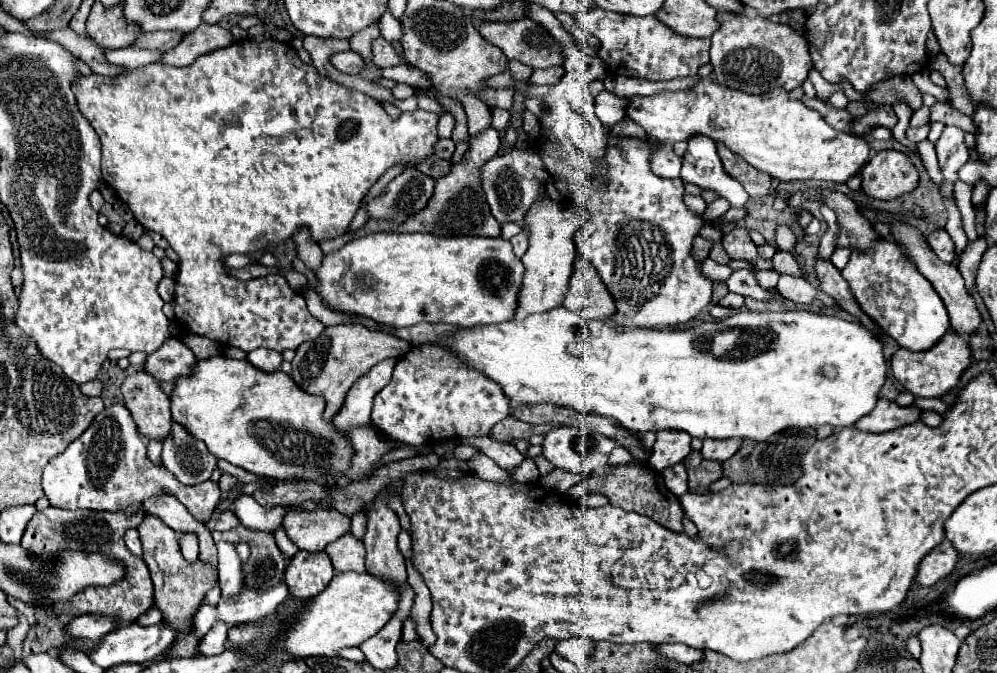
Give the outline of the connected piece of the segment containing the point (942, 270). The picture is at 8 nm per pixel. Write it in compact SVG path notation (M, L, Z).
M895 222L893 224L893 236L895 236L895 242L897 244L903 244L907 248L907 252L911 254L911 260L913 264L917 266L917 270L933 284L933 288L941 294L941 300L949 312L949 318L951 318L951 330L955 330L957 334L961 336L971 336L979 330L981 326L981 314L979 310L975 308L975 300L973 296L967 292L965 284L963 284L963 278L957 270L955 264L947 264L947 262L941 262L935 252L927 246L923 234L919 232L919 228L915 226L909 226L909 224L903 224L903 222Z

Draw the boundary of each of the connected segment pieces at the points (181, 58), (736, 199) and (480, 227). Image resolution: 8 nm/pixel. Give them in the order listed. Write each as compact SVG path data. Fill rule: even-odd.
M201 22L199 30L193 30L173 50L165 52L161 62L167 66L189 66L195 62L197 56L219 48L227 48L231 44L233 44L233 36L229 30L225 30L219 24Z
M695 136L689 140L689 148L683 154L683 168L679 178L685 184L695 184L703 190L713 190L721 198L729 200L731 206L745 206L749 194L739 182L723 172L721 160L715 150L715 142L705 136Z
M487 128L485 132L481 132L477 138L471 138L469 150L467 150L467 162L459 162L453 164L451 172L443 178L437 180L435 184L435 194L431 198L431 202L427 202L427 206L419 212L415 212L415 216L409 216L403 224L391 222L391 220L373 220L369 218L367 224L359 230L359 232L345 232L339 238L329 238L321 242L321 250L325 254L329 254L331 250L339 250L341 246L345 246L349 240L359 238L363 234L371 234L377 230L391 230L391 232L427 232L427 234L435 234L435 236L501 236L501 224L493 218L493 214L489 212L489 204L485 202L485 194L481 188L481 174L479 168L491 160L497 150L499 150L501 142L499 142L499 132L495 128Z

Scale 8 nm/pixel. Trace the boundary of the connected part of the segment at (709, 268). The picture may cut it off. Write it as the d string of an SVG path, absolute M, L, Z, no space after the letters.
M707 258L701 266L703 266L703 274L705 274L707 278L711 278L711 280L719 280L719 282L725 282L725 280L729 278L729 274L733 272L729 266L721 266L721 264L713 262L711 258Z

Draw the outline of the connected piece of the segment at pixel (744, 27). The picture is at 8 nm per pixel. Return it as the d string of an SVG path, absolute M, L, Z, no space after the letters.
M719 12L717 20L721 28L711 36L711 76L719 84L747 94L765 94L775 86L791 92L803 84L813 66L803 34L795 32L787 24L771 24L767 18L735 12Z

